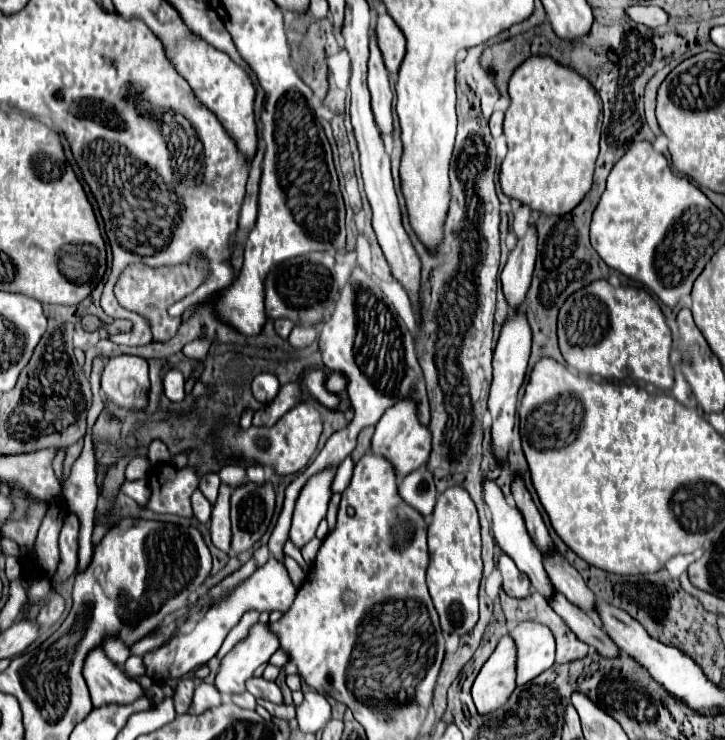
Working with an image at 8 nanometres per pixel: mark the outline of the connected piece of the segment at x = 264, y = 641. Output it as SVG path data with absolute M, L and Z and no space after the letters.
M254 625L250 635L238 643L222 661L220 661L220 671L216 675L216 689L224 695L224 697L232 697L232 695L240 695L246 691L246 681L254 675L254 671L262 665L262 663L268 663L268 659L272 657L272 653L280 647L276 635L268 633L268 625Z

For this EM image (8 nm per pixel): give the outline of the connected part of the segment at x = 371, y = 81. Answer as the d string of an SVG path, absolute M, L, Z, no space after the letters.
M376 23L370 25L370 59L368 59L368 89L372 93L372 111L376 125L382 133L382 139L388 139L392 133L392 89L388 81L388 71L384 69L382 53L376 45L374 35Z

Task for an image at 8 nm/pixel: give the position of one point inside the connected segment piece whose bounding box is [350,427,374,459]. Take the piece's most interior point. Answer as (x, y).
(366, 434)

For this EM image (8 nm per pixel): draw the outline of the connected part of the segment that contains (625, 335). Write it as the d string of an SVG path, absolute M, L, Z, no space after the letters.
M598 279L592 285L586 285L586 289L576 291L564 305L560 307L558 313L558 345L562 351L562 357L566 363L580 373L586 375L600 375L600 377L616 377L616 379L626 379L632 377L633 380L644 381L658 389L670 389L674 383L672 377L672 365L670 365L670 347L672 347L672 337L670 329L664 321L664 315L658 307L658 303L652 299L652 295L640 287L612 287L606 279Z

